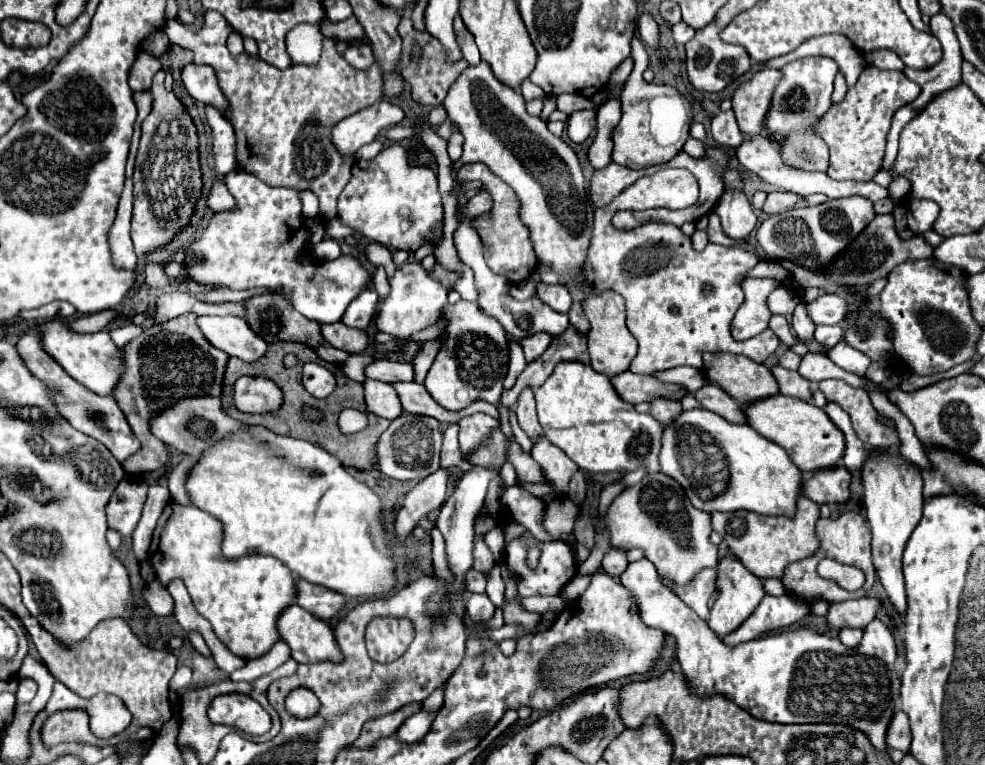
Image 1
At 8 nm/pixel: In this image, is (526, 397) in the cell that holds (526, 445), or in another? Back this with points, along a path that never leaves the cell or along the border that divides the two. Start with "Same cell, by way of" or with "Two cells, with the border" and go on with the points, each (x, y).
Two cells, with the border (514, 408), (515, 413), (517, 413), (519, 427), (527, 433), (533, 444)

